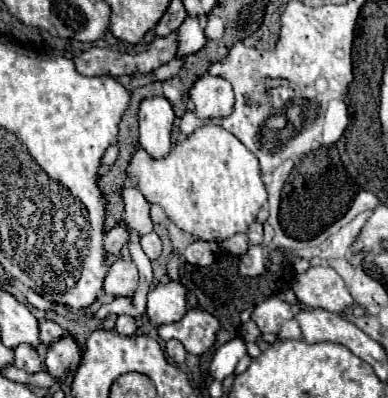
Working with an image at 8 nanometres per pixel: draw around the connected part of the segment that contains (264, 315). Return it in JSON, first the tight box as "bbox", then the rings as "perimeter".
{"bbox":[250,297,300,333],"perimeter":[[[268,297],[266,301],[258,303],[250,315],[250,319],[258,325],[262,333],[278,333],[280,331],[280,321],[292,319],[300,309],[294,305],[284,303],[278,297]]]}

